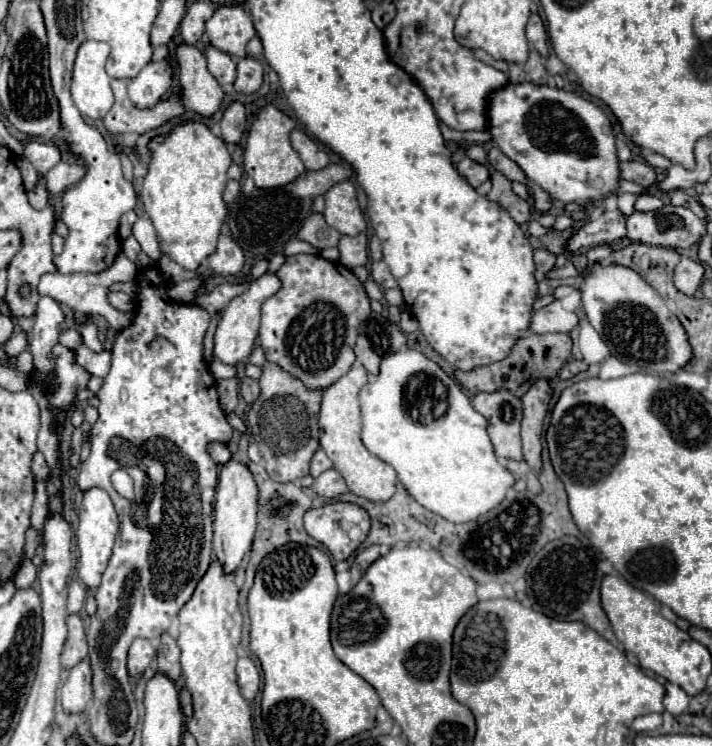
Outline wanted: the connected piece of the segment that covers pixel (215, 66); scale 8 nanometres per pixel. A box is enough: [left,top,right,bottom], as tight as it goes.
[207,46,237,86]

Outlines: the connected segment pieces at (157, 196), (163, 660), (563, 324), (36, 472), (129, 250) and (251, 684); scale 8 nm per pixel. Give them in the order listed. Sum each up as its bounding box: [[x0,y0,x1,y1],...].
[[143,122,231,272],[157,634,181,682],[531,300,579,334],[31,452,49,480],[123,236,141,260],[237,658,261,700]]

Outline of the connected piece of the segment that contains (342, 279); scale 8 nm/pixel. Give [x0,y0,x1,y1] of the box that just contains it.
[259,254,371,390]

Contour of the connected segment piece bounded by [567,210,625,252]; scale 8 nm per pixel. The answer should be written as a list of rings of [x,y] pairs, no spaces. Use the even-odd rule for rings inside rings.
[[[603,210],[597,220],[587,222],[577,234],[573,234],[567,242],[569,250],[593,248],[599,244],[613,244],[625,238],[625,216],[619,210]]]

